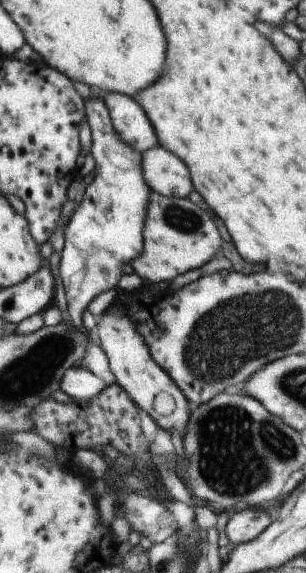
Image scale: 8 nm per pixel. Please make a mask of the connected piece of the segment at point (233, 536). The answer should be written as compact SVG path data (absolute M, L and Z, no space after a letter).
M257 508L235 511L224 526L224 534L227 536L228 542L234 547L246 543L247 540L253 540L257 534L265 530L265 526L269 526L270 513Z

